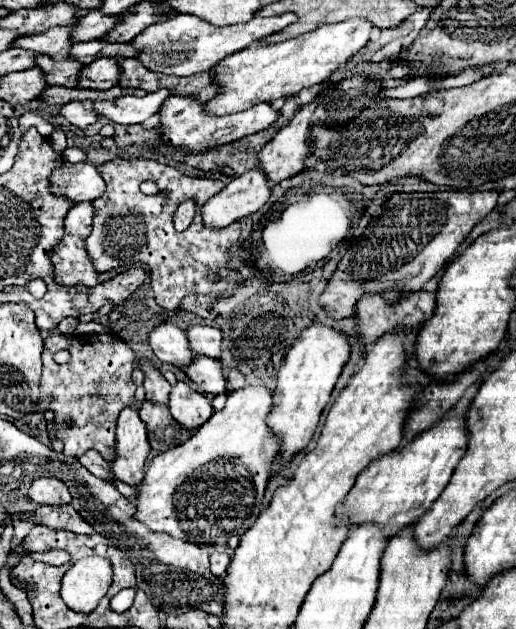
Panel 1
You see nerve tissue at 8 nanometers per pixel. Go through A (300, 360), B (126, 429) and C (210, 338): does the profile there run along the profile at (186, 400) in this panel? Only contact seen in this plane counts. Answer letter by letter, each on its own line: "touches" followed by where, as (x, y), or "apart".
A: apart
B: apart
C: apart

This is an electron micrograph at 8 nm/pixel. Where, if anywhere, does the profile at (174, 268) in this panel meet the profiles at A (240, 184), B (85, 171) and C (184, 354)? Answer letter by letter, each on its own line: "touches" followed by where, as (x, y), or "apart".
A: touches (202, 217)
B: touches (104, 184)
C: apart

